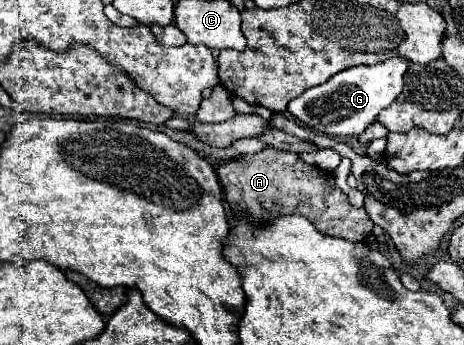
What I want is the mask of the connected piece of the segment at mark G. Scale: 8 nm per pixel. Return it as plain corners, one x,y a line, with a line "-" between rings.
388,58
386,62
374,66
346,68
334,74
330,80
316,88
308,88
304,94
288,104
288,112
300,120
304,126
328,136
360,136
402,92
402,76
408,68
406,58

